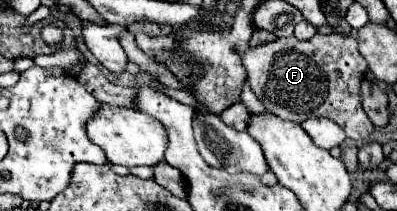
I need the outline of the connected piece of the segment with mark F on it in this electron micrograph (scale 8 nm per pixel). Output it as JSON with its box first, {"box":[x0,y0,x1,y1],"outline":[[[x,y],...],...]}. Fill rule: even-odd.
{"box":[242,34,374,140],"outline":[[[316,34],[312,40],[300,42],[298,38],[276,38],[274,42],[248,48],[242,52],[242,66],[246,66],[246,76],[250,82],[250,88],[254,90],[256,98],[266,106],[268,112],[280,116],[282,120],[290,122],[302,122],[308,118],[330,118],[334,120],[348,138],[352,140],[368,140],[368,136],[374,132],[374,124],[366,116],[366,112],[360,106],[360,80],[364,78],[368,66],[358,50],[358,40],[352,36],[340,36],[340,34]]]}

